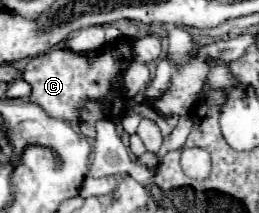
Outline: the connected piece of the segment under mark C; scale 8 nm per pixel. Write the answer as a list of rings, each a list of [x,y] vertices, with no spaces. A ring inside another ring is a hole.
[[[120,39],[112,45],[108,45],[108,51],[100,57],[80,57],[74,51],[68,49],[54,49],[46,55],[34,57],[22,77],[32,85],[32,95],[30,101],[38,103],[48,115],[56,119],[64,119],[68,123],[78,123],[80,109],[86,101],[96,99],[102,101],[106,107],[106,113],[120,111],[120,99],[124,97],[122,93],[122,71],[128,67],[132,53],[130,53],[130,43],[126,39]]]

